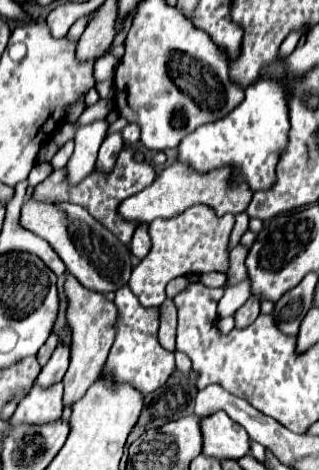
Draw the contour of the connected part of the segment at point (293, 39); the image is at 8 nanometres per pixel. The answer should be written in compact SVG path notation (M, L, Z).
M289 33L287 39L279 47L279 59L285 59L297 47L297 41L299 41L299 35L297 33Z

